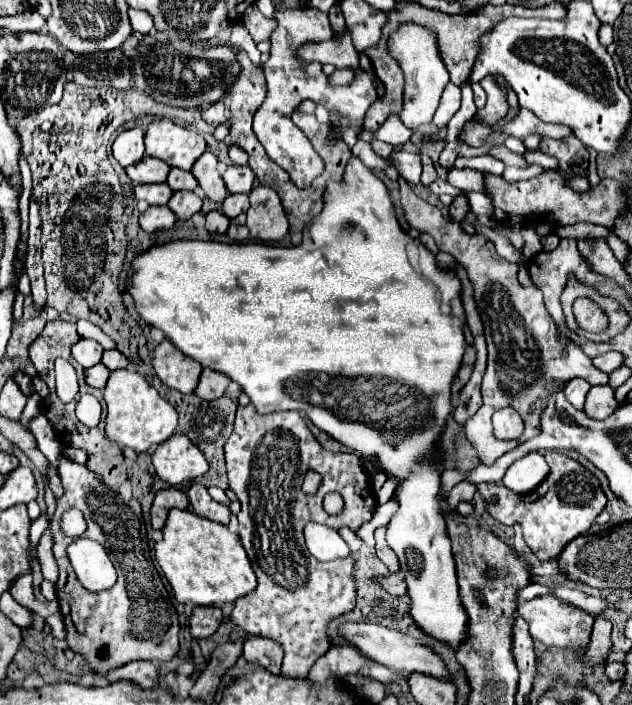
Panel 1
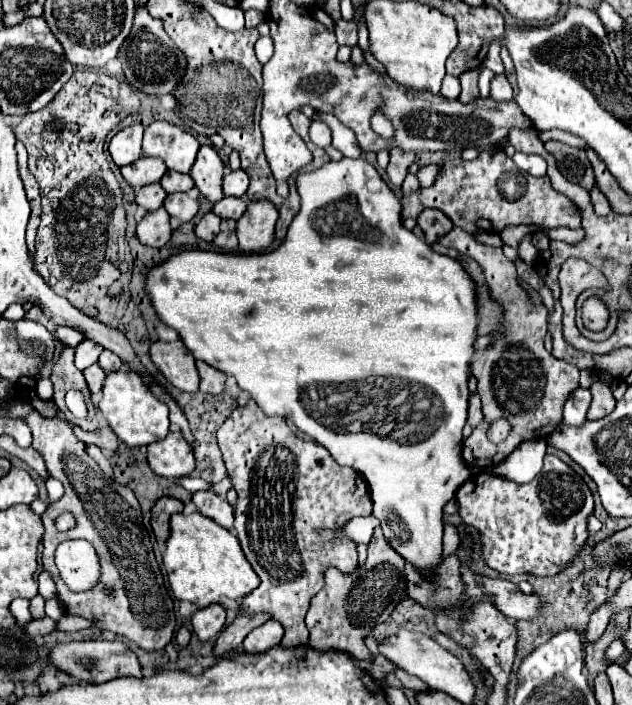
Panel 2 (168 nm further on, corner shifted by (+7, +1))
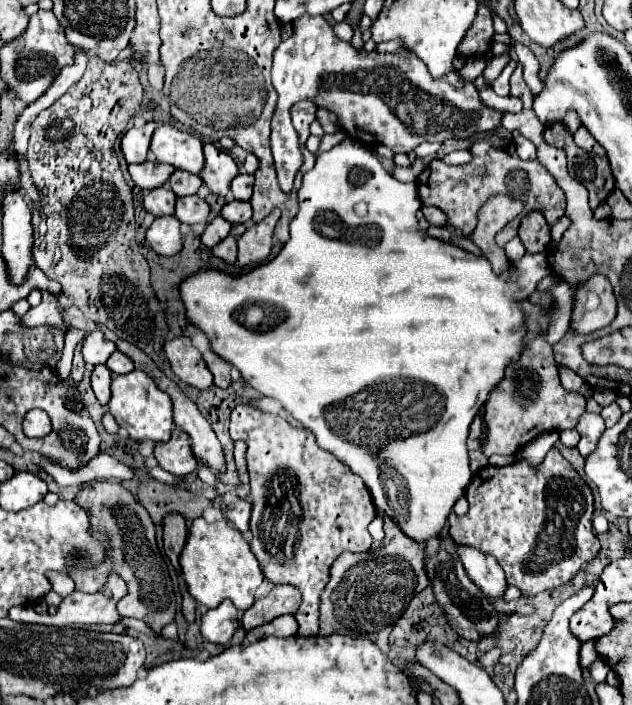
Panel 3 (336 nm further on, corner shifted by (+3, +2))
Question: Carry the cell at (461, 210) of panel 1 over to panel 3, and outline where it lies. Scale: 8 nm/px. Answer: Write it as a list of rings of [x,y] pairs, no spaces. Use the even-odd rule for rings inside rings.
[[[422,206],[422,212],[424,212],[424,218],[430,224],[438,224],[438,226],[444,226],[446,224],[446,216],[438,208],[434,208],[434,206]]]

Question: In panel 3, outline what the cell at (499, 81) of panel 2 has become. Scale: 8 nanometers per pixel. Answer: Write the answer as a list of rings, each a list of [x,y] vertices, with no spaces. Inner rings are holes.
[[[520,64],[516,66],[516,70],[514,70],[512,78],[510,78],[510,96],[520,98],[522,104],[524,104],[524,108],[532,108],[534,96],[532,96],[532,92],[530,92],[530,88],[526,86],[526,82],[522,80],[522,66],[520,66]]]

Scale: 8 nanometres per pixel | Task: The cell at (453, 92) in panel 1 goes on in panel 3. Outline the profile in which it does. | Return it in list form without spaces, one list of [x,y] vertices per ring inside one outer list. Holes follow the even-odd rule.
[[[468,58],[466,66],[460,70],[460,74],[466,80],[476,80],[476,76],[480,76],[480,72],[484,72],[484,64],[486,64],[484,58]]]

